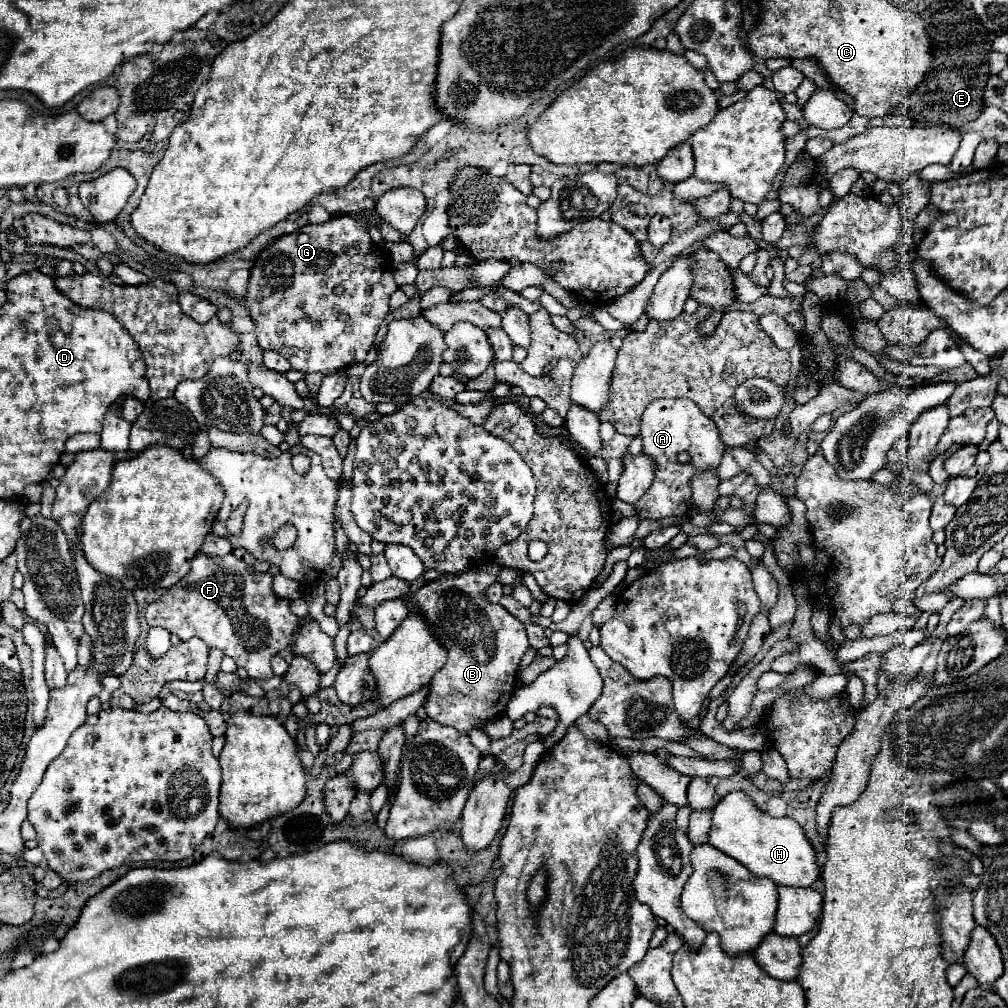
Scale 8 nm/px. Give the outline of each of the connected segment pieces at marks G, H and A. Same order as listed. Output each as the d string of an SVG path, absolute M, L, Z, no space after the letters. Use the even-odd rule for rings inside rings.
M348 214L332 216L322 224L304 226L302 232L280 236L260 252L250 272L246 306L256 324L260 348L282 354L294 370L306 374L332 374L356 362L364 362L382 320L390 312L388 300L394 290L398 290L392 260L376 242L372 242L368 228Z
M732 792L714 806L710 844L742 862L756 876L770 878L778 886L808 888L820 878L816 850L808 842L800 824L788 816L772 818L758 810L744 792Z
M662 398L646 406L642 414L640 424L640 436L642 436L642 454L648 456L656 466L656 478L652 480L652 486L646 490L644 498L640 502L632 504L638 512L640 520L660 520L668 516L680 516L686 514L692 506L692 490L690 480L696 474L702 474L710 468L716 468L722 460L722 454L726 450L724 442L720 440L718 426L688 398ZM680 452L690 454L690 462L682 464L678 462Z

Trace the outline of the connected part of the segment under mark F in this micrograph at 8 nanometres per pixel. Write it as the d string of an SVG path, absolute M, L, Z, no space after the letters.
M230 552L226 556L198 554L190 572L146 608L146 622L148 626L166 628L180 640L196 636L246 668L252 680L268 680L274 676L270 658L292 644L302 618L292 614L290 600L274 594L270 572L258 574Z

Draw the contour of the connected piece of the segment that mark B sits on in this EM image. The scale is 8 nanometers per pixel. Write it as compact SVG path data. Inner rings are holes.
M492 562L484 570L466 570L458 576L428 582L410 598L410 604L422 610L448 650L448 662L432 678L430 696L424 704L426 714L438 724L452 726L462 734L468 734L474 726L484 728L488 720L494 720L506 710L516 686L522 654L530 648L526 626L500 604L486 600L486 588L496 582L498 572L500 566Z

